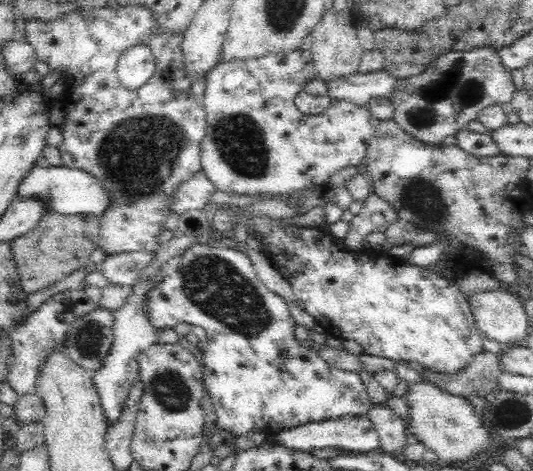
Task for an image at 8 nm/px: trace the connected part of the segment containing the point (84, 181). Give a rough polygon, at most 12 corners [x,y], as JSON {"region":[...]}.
{"region":[[35,162],[20,178],[16,198],[45,213],[107,210],[98,180],[68,166]]}

